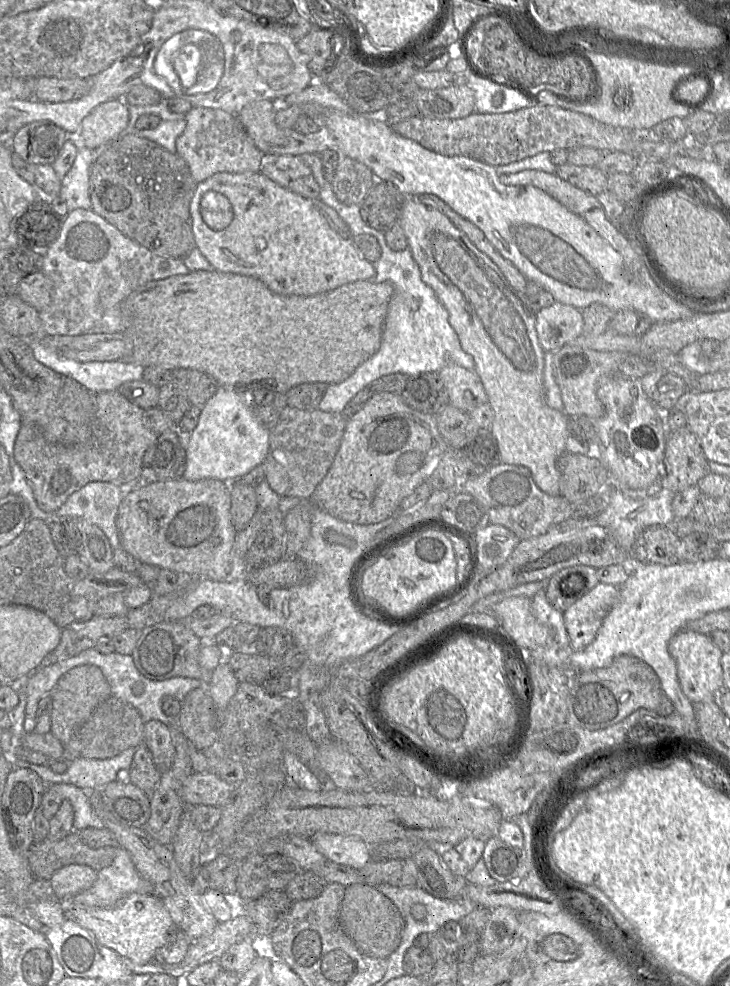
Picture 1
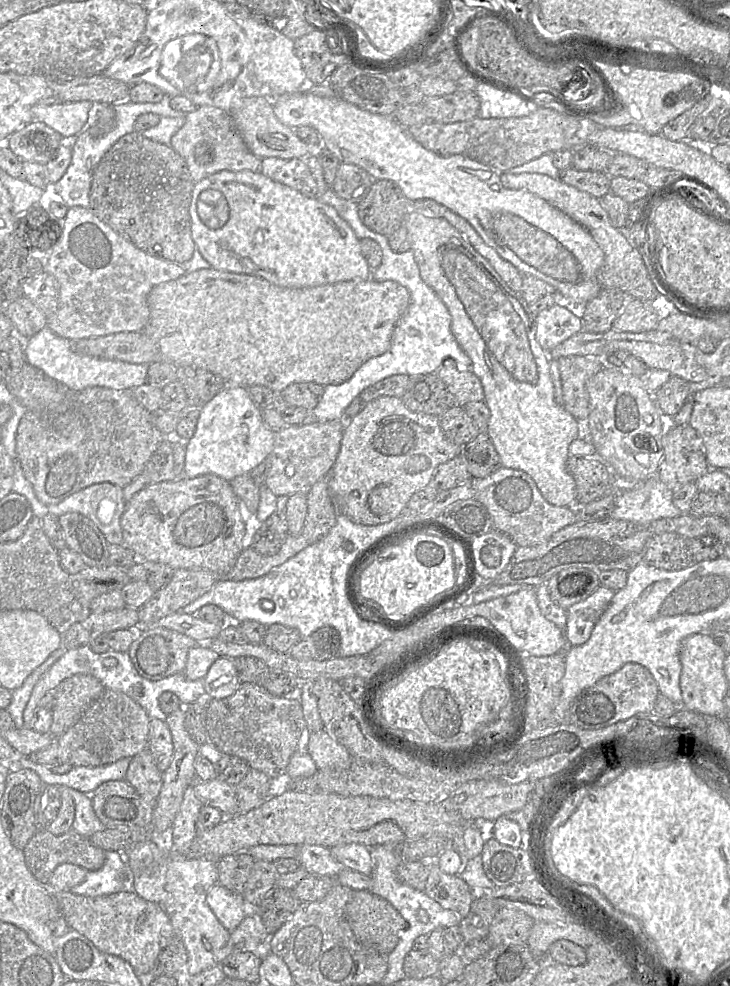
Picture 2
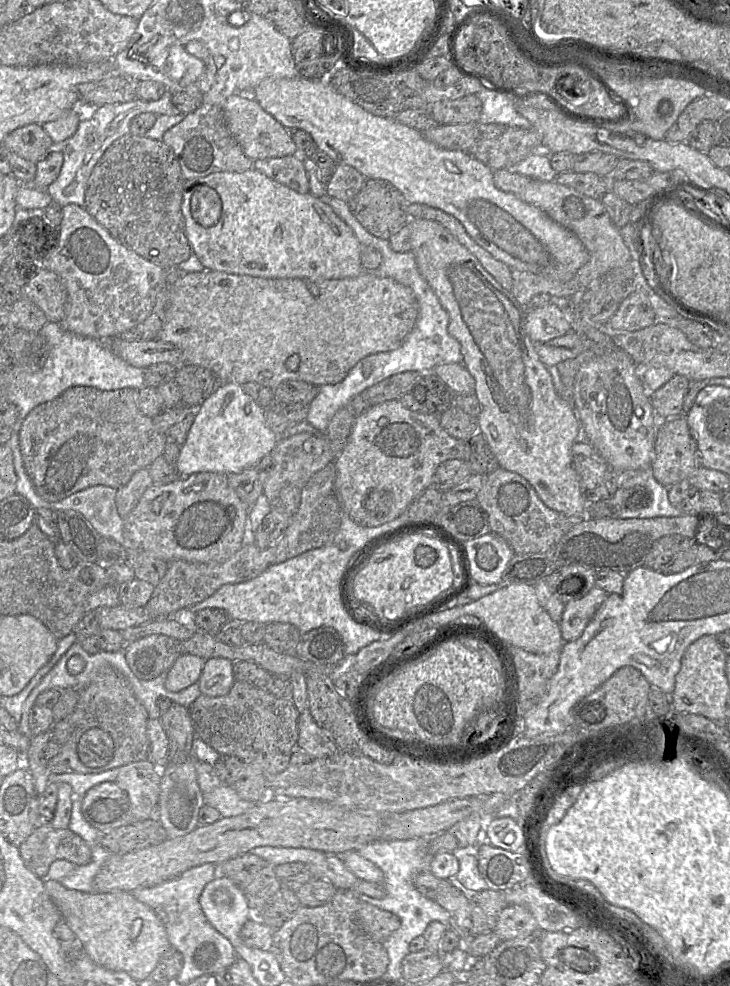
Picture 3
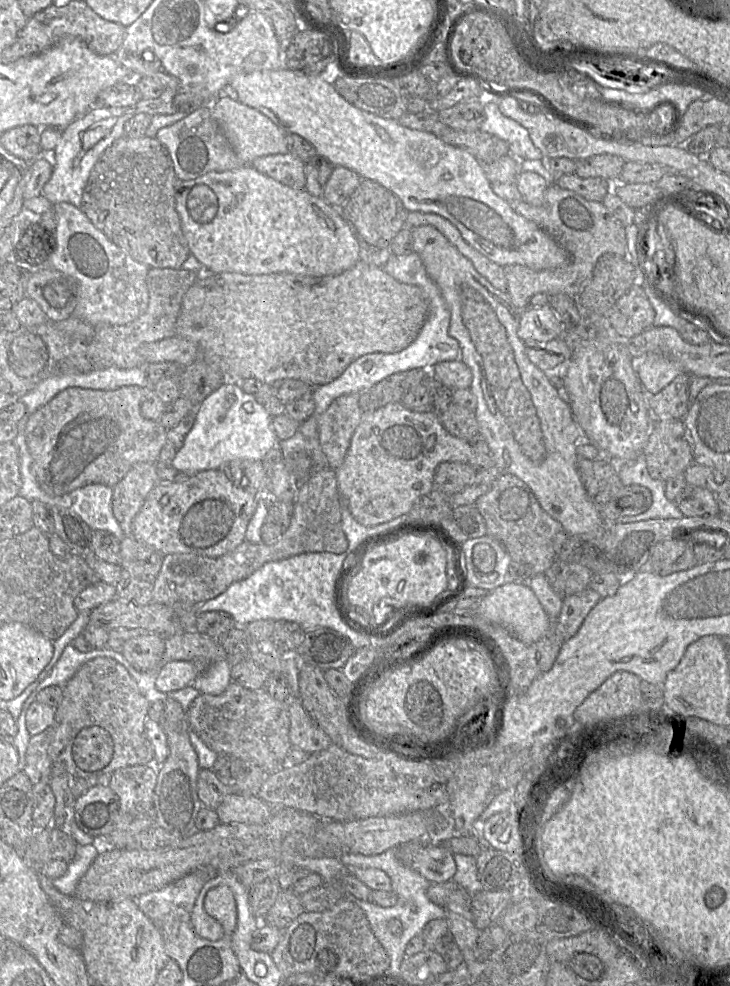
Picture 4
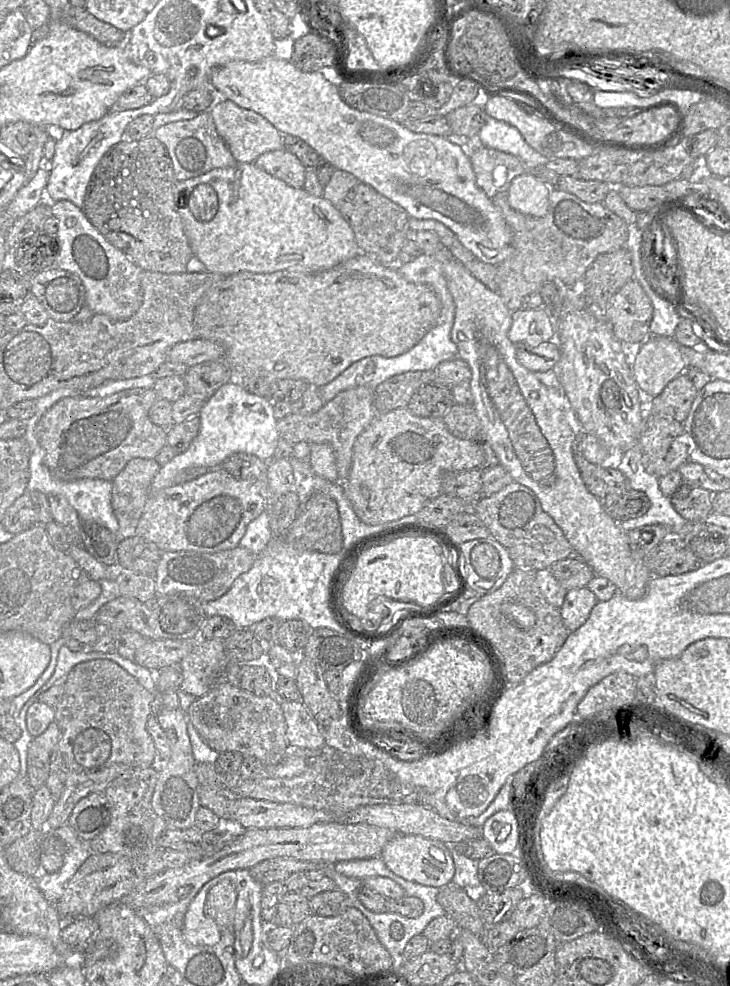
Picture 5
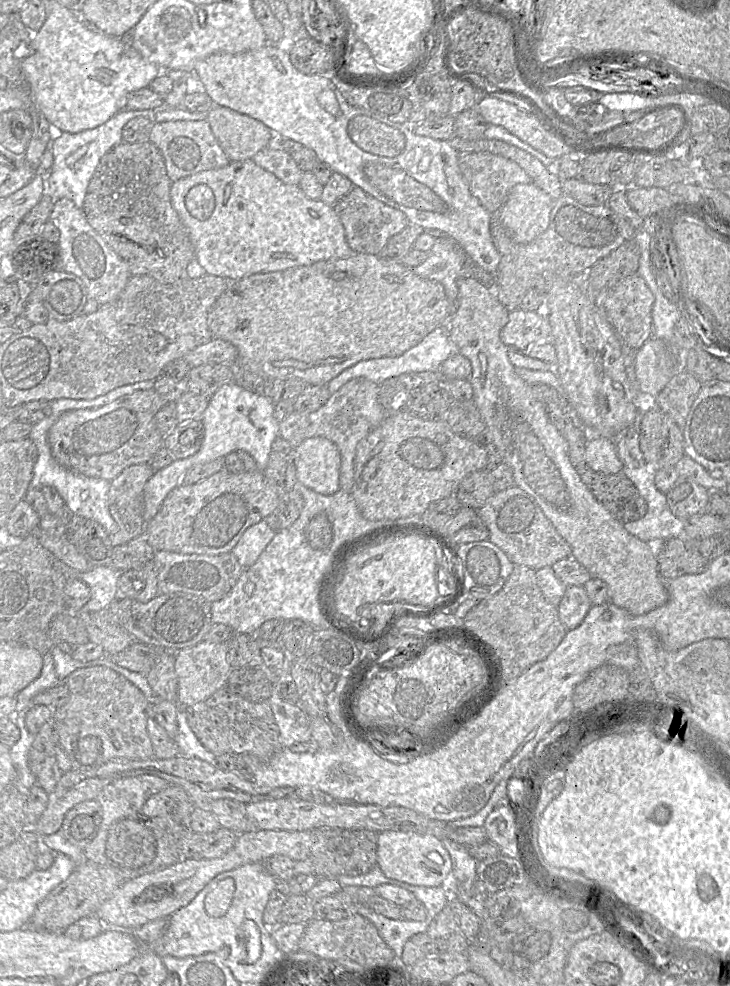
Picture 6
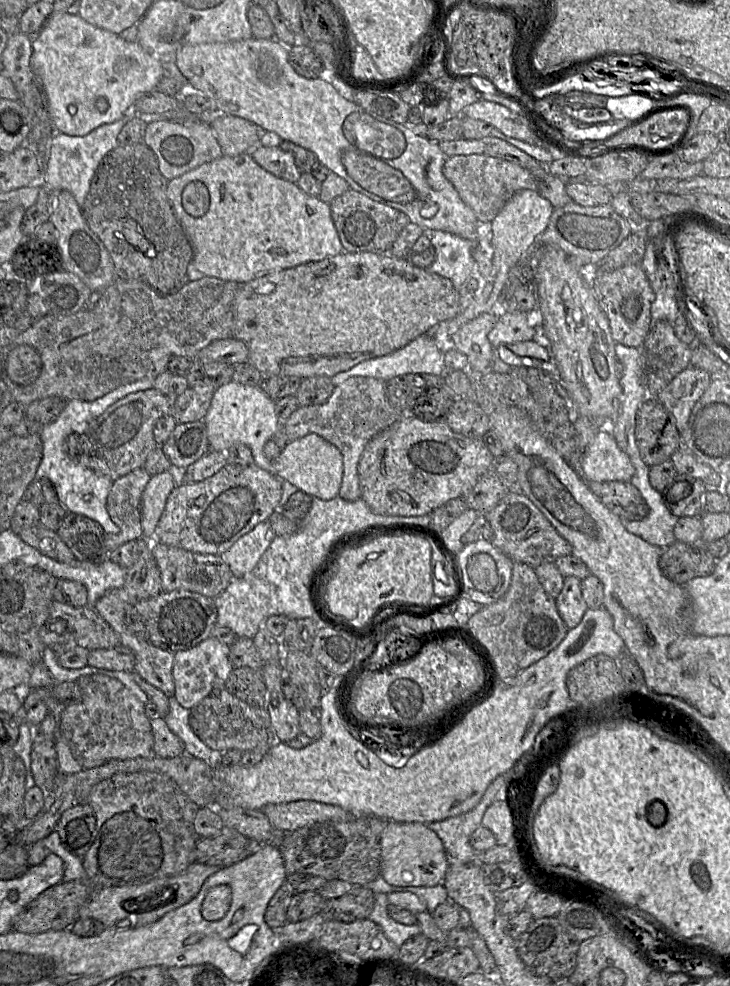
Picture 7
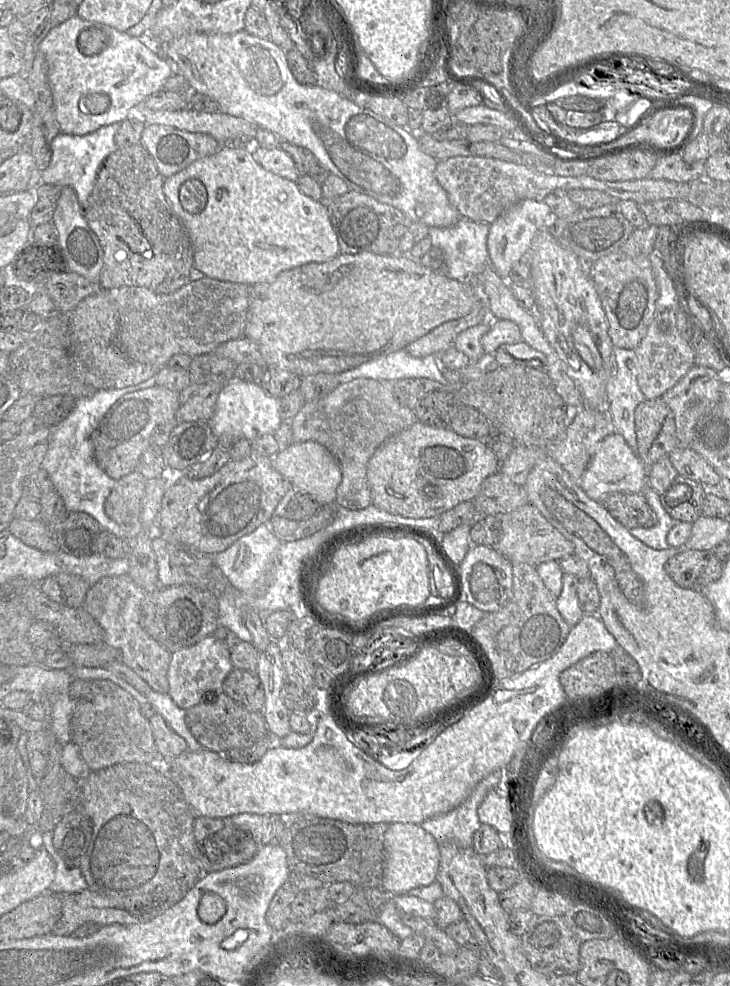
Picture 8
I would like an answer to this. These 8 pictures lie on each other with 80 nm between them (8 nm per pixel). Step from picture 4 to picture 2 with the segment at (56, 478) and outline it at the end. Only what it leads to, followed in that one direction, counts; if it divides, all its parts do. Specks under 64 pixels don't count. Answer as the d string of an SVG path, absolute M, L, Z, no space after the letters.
M87 387L74 393L72 411L74 421L63 430L54 429L43 415L27 411L16 432L16 453L23 473L38 500L46 505L58 504L93 484L111 483L125 487L144 473L146 463L166 437L154 425L150 413L137 401L132 389Z

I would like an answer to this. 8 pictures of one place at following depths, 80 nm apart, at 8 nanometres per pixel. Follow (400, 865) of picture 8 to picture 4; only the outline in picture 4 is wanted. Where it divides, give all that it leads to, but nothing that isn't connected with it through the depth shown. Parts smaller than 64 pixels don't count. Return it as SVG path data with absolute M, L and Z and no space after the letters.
M411 841L396 846L396 858L431 883L452 880L456 873L453 854L442 844Z

